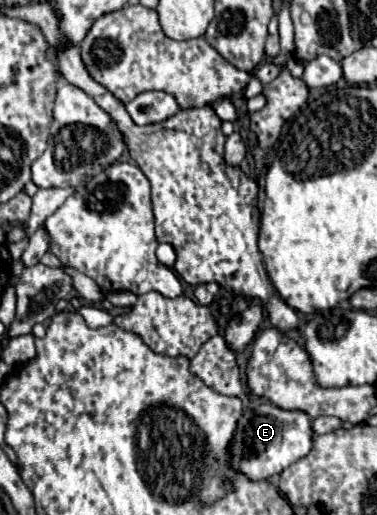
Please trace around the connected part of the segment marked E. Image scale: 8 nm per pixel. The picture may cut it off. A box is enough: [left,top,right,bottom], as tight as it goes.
[230,404,314,480]

